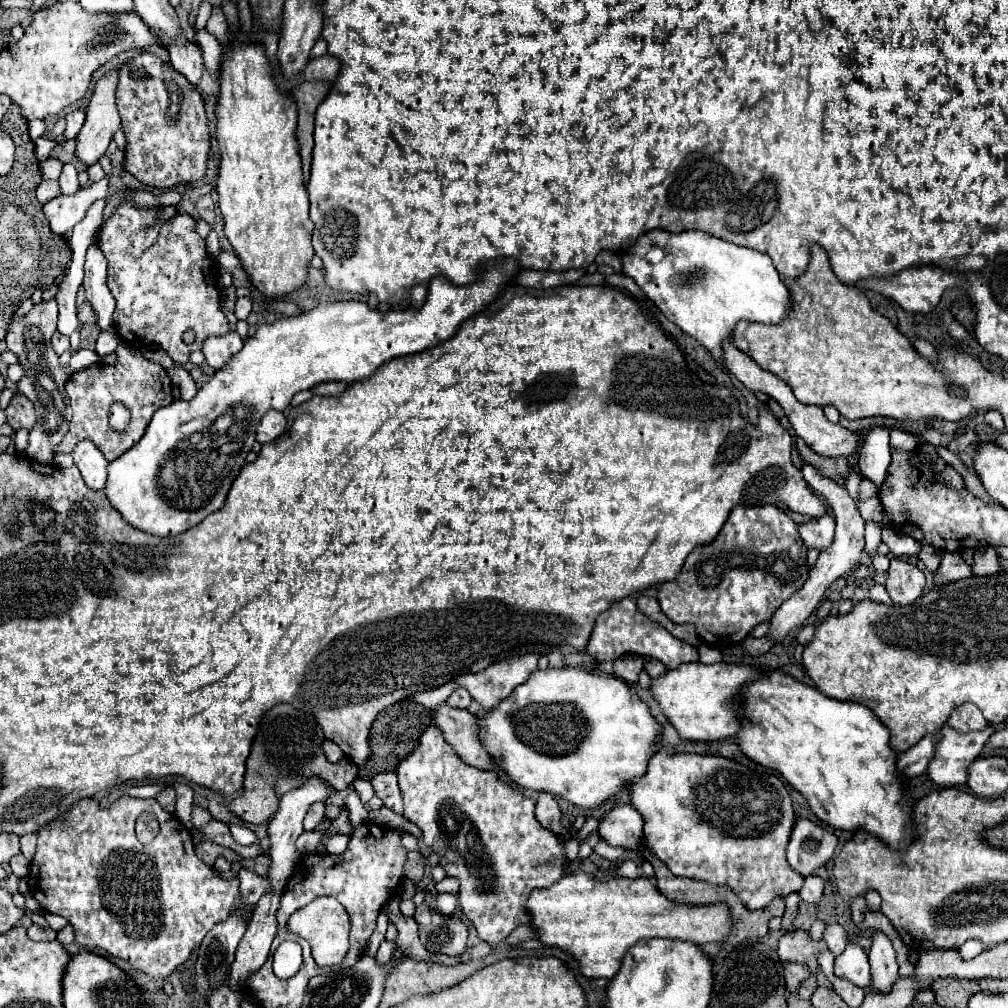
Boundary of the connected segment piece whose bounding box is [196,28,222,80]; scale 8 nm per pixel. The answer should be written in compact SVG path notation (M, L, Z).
M200 28L196 32L196 42L198 46L202 48L202 54L204 54L204 62L206 62L206 68L210 72L210 76L214 80L218 80L218 72L220 72L220 62L222 62L222 44L206 30L206 28Z

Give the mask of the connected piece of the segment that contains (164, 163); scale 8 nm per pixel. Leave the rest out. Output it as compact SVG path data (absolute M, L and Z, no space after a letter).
M152 52L138 54L136 58L124 62L118 70L120 70L120 82L116 98L118 98L118 112L122 118L122 130L128 140L124 150L124 168L132 176L136 176L142 184L156 188L184 186L202 180L208 170L210 138L208 138L204 100L200 92L180 72L174 72L172 64L164 62Z

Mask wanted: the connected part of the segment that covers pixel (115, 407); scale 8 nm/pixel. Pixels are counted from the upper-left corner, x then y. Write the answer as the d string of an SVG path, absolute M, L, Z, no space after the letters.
M114 403L110 408L109 423L112 424L114 430L124 430L126 424L130 422L130 412L126 406L120 403Z

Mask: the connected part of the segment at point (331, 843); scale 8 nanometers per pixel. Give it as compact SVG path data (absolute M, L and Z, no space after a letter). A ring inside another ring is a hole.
M334 834L332 838L326 840L326 852L328 854L342 854L348 846L348 836L346 834Z

